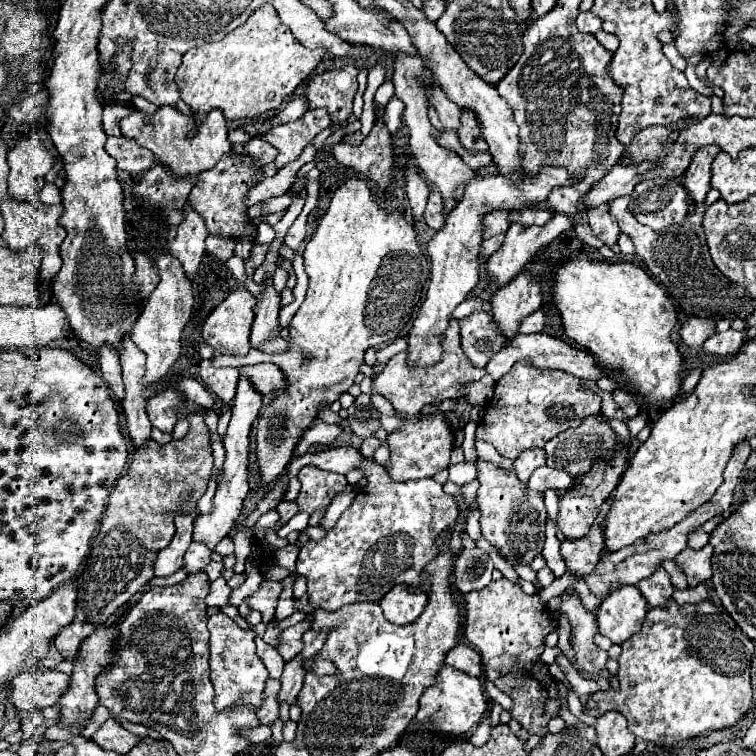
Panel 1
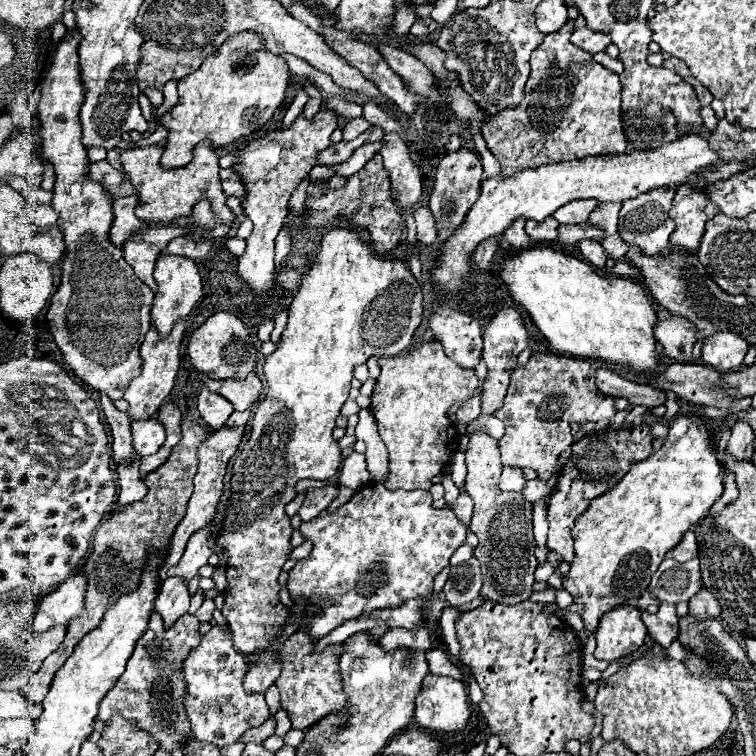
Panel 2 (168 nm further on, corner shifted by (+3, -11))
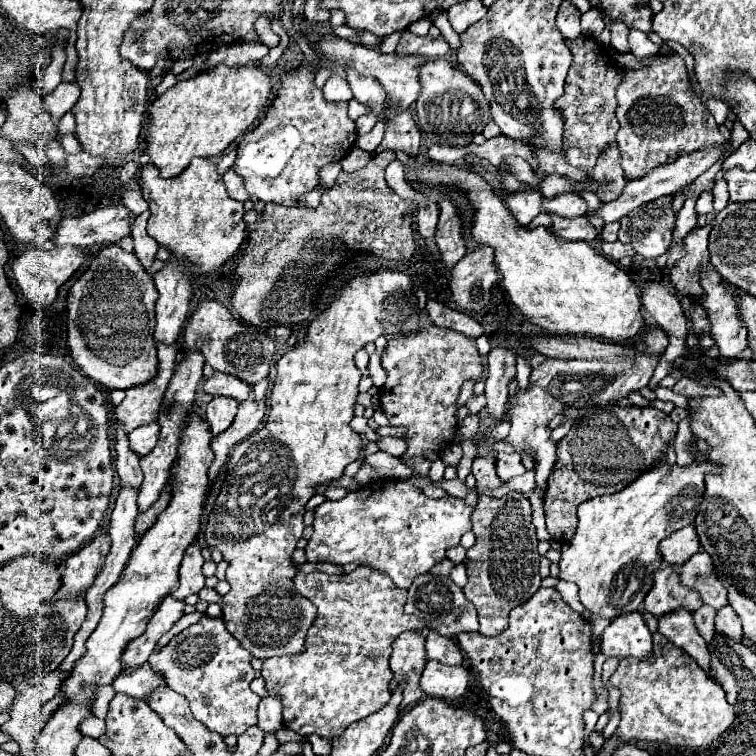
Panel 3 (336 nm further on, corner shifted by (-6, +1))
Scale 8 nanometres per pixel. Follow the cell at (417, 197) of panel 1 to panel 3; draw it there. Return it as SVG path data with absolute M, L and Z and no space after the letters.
M405 110L389 116L383 142L377 146L377 150L403 150L409 156L415 156L419 152L419 142L421 132L413 120L411 110Z

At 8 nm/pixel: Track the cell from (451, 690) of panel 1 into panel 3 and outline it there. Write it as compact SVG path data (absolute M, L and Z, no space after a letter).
M427 660L421 688L431 698L441 698L445 702L455 702L467 692L469 672L463 666L447 666L437 660Z

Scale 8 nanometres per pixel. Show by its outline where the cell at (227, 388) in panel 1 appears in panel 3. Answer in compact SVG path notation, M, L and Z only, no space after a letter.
M215 396L209 404L207 404L207 422L211 426L213 436L219 436L221 432L225 432L237 412L237 400L233 398L225 398L225 396Z

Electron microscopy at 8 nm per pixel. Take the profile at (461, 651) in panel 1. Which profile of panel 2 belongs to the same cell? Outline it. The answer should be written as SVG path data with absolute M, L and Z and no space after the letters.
M432 648L428 654L428 666L430 666L430 672L432 674L440 674L440 676L450 676L450 678L458 678L462 680L464 678L464 672L460 666L452 664L452 660L448 658L448 654L442 650L442 648Z

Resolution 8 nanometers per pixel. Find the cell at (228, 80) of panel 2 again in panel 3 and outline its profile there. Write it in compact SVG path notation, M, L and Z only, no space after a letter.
M257 64L247 66L217 66L211 72L201 72L195 78L177 82L173 88L169 88L163 96L159 96L149 108L147 108L147 148L149 162L159 168L161 178L173 178L179 176L191 162L191 158L201 156L217 156L221 154L237 136L247 132L247 128L255 122L261 110L265 110L267 100L271 94L271 80L265 76L265 72Z

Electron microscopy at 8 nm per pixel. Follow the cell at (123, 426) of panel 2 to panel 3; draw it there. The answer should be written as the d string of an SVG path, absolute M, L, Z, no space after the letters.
M117 426L117 462L115 462L115 472L119 476L119 486L125 488L139 488L143 480L143 472L139 468L139 458L135 452L129 450L129 440L127 434L123 432L123 426Z

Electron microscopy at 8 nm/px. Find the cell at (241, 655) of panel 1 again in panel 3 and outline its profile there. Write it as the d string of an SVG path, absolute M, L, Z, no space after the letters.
M203 616L197 624L179 632L167 646L149 656L151 668L165 676L165 684L183 694L189 708L201 724L209 730L229 736L243 734L249 726L257 724L257 706L261 696L253 694L249 684L255 678L251 668L251 654L227 632L221 618Z

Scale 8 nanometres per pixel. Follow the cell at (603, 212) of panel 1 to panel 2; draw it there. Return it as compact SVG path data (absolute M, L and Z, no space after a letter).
M600 204L600 206L590 214L590 222L596 224L596 228L602 230L600 240L602 240L604 236L612 236L612 234L618 232L618 228L616 228L616 224L618 224L618 210L620 210L620 204Z

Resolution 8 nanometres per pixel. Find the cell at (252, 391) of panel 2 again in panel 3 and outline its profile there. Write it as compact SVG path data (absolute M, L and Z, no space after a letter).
M215 372L211 378L207 378L203 382L203 390L211 396L227 396L227 398L235 398L237 402L243 402L249 398L251 384L245 384L245 382L237 380L235 376Z

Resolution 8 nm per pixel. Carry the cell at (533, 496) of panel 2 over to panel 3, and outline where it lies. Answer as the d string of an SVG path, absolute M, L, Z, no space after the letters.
M527 470L525 474L513 478L513 480L509 480L509 482L503 482L499 488L489 490L487 494L489 494L489 496L495 496L495 498L501 498L501 496L505 496L507 492L513 492L513 490L527 494L527 492L531 492L533 488L535 488L535 472L533 472L533 470Z

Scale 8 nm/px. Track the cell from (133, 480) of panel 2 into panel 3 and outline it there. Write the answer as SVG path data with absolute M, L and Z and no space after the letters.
M121 488L119 496L117 496L117 500L115 500L115 508L113 508L113 512L111 512L111 528L109 528L109 536L111 536L111 540L113 540L113 544L111 544L111 554L105 558L103 570L97 574L97 580L93 582L93 586L91 586L89 592L85 594L89 612L87 612L87 618L85 618L81 630L79 630L77 636L75 636L75 642L73 642L73 648L71 648L69 656L63 660L63 664L61 664L61 668L59 668L59 670L61 670L61 682L69 678L69 674L73 672L75 662L85 654L85 642L87 642L87 638L91 636L91 632L97 628L97 624L99 624L99 620L101 620L101 614L103 614L103 594L119 580L119 574L121 574L121 570L125 568L125 564L127 564L127 560L129 560L129 554L131 554L133 546L135 546L137 492L139 492L139 490L133 490L133 488Z

